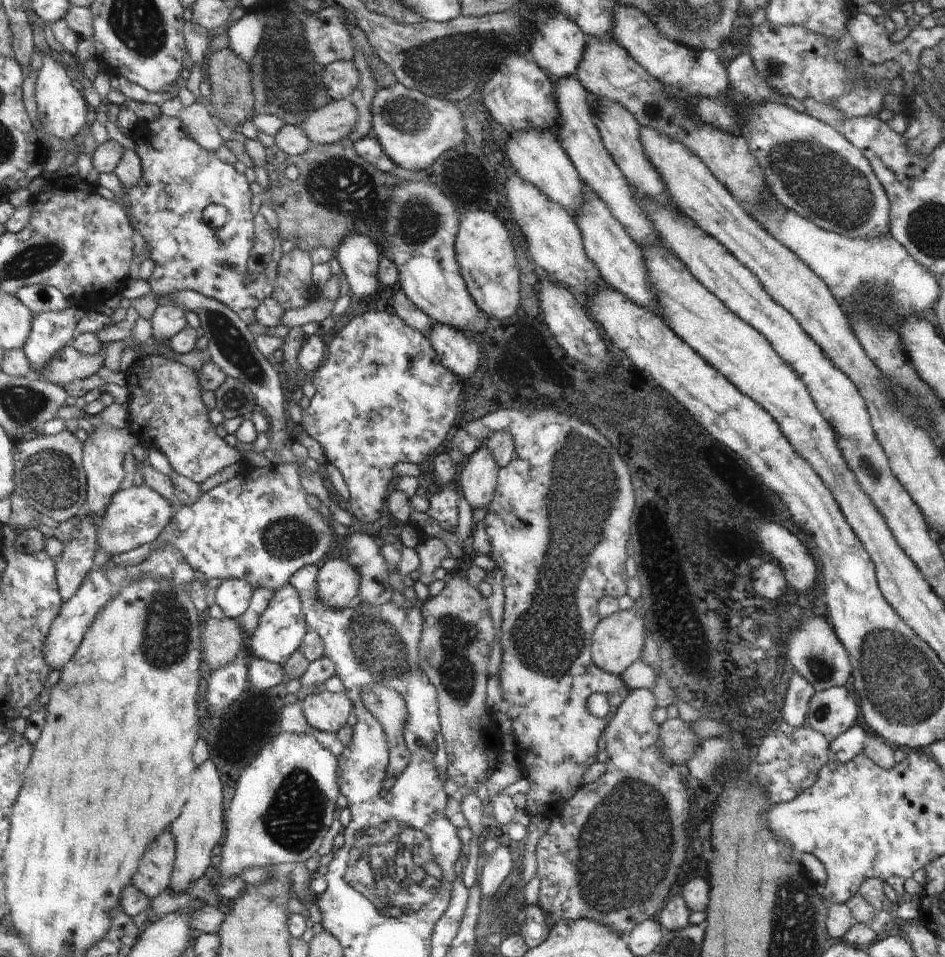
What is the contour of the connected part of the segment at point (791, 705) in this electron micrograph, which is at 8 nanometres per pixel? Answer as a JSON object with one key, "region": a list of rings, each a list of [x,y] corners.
{"region":[[[792,674],[783,707],[783,721],[792,728],[807,725],[810,700],[814,696],[813,687],[800,674]]]}

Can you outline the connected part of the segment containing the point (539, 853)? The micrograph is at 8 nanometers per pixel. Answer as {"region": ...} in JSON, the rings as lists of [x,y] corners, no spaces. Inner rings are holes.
{"region":[[[632,690],[625,702],[614,713],[614,718],[610,720],[607,728],[603,732],[606,736],[606,751],[608,752],[608,762],[606,762],[606,772],[600,776],[593,784],[582,785],[579,790],[561,807],[559,813],[552,817],[548,830],[544,832],[542,838],[536,846],[536,858],[538,860],[537,877],[540,879],[540,890],[538,890],[538,906],[544,912],[547,926],[550,928],[558,922],[574,922],[578,918],[594,920],[604,926],[608,926],[614,934],[624,937],[630,934],[640,922],[648,919],[656,919],[657,914],[662,910],[666,900],[675,891],[675,882],[680,873],[682,862],[686,858],[686,830],[684,824],[688,820],[690,802],[688,802],[688,790],[682,783],[681,774],[676,766],[668,764],[658,748],[656,740],[660,732],[660,725],[654,720],[654,711],[658,708],[657,700],[651,690]]]}

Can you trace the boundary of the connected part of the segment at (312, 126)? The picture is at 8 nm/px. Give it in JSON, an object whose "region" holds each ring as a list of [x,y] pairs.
{"region":[[[349,98],[334,99],[320,110],[314,110],[299,122],[299,128],[308,134],[314,145],[342,142],[356,126],[359,113]]]}

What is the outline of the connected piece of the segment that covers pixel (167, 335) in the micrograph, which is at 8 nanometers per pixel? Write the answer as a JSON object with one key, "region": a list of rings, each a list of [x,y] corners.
{"region":[[[160,304],[151,319],[152,338],[170,341],[178,332],[188,327],[185,311],[174,304]]]}

